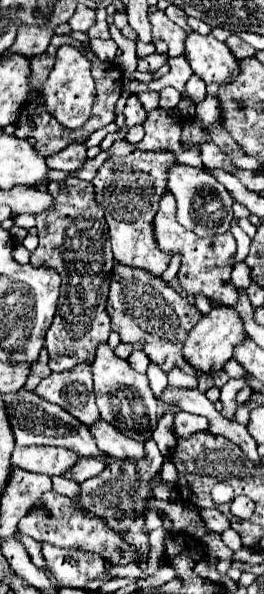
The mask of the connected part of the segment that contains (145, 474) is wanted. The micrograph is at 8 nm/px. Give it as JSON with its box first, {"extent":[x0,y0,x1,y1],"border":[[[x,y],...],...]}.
{"extent":[76,440,164,570],"border":[[[154,440],[146,442],[146,454],[148,458],[144,460],[122,460],[118,466],[116,460],[110,462],[110,466],[106,466],[100,476],[94,476],[86,482],[80,484],[82,488],[82,498],[78,498],[76,502],[82,502],[82,506],[86,506],[86,510],[90,510],[96,516],[106,518],[108,526],[112,526],[114,530],[118,530],[120,534],[124,534],[124,538],[136,546],[138,552],[142,552],[142,570],[146,568],[146,552],[148,552],[148,534],[144,530],[144,498],[150,496],[150,478],[160,472],[164,456],[158,450]]]}

